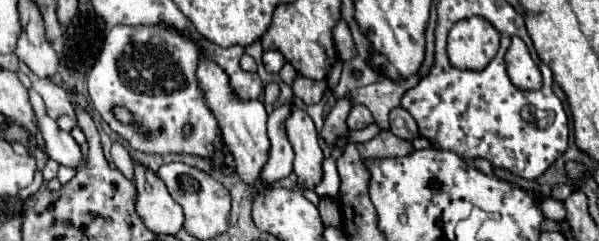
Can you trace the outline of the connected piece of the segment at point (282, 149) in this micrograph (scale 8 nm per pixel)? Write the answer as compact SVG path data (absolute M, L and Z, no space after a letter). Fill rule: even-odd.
M292 100L284 102L282 106L276 106L272 114L268 116L268 138L270 138L270 152L268 152L268 162L262 168L262 174L258 176L258 182L264 186L270 186L282 178L286 178L292 172L292 160L294 160L294 150L288 142L284 122L292 114Z

